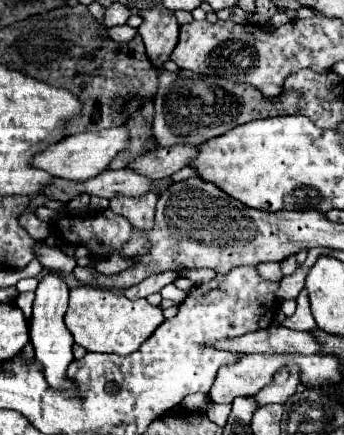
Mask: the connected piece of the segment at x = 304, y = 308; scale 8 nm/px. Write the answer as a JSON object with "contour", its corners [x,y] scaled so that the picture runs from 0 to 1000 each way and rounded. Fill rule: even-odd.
{"contour":[[[890,664],[872,669],[866,678],[866,706],[860,706],[860,720],[849,729],[831,729],[820,743],[820,752],[843,752],[843,756],[872,756],[872,761],[907,761],[919,752],[913,733],[907,733],[907,715],[901,715],[901,692],[895,692],[895,674]]]}

